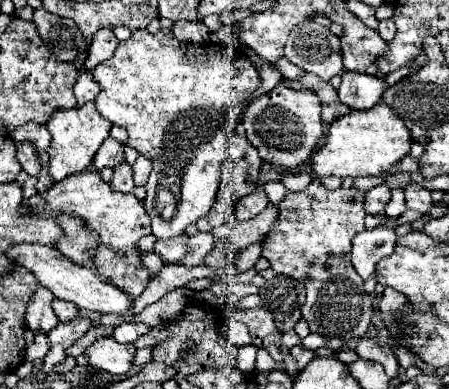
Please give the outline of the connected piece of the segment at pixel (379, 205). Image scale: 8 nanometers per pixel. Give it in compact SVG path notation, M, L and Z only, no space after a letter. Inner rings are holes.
M383 182L383 184L379 184L379 186L375 186L375 188L371 188L371 190L365 192L363 208L369 214L379 214L387 206L389 198L391 198L391 188Z

